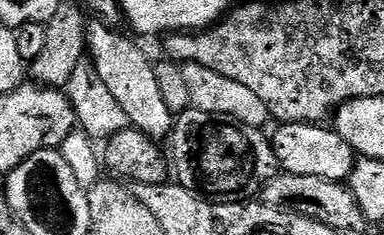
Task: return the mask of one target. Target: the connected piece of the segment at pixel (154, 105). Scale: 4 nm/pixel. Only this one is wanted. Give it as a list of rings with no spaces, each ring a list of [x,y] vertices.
[[[95,19],[89,20],[87,56],[102,78],[102,83],[106,83],[106,88],[114,94],[114,100],[122,106],[122,111],[126,111],[129,126],[141,129],[147,137],[167,138],[172,131],[174,115],[162,99],[153,58],[148,58],[143,47],[135,45],[126,34],[116,32],[120,31],[111,25]]]

